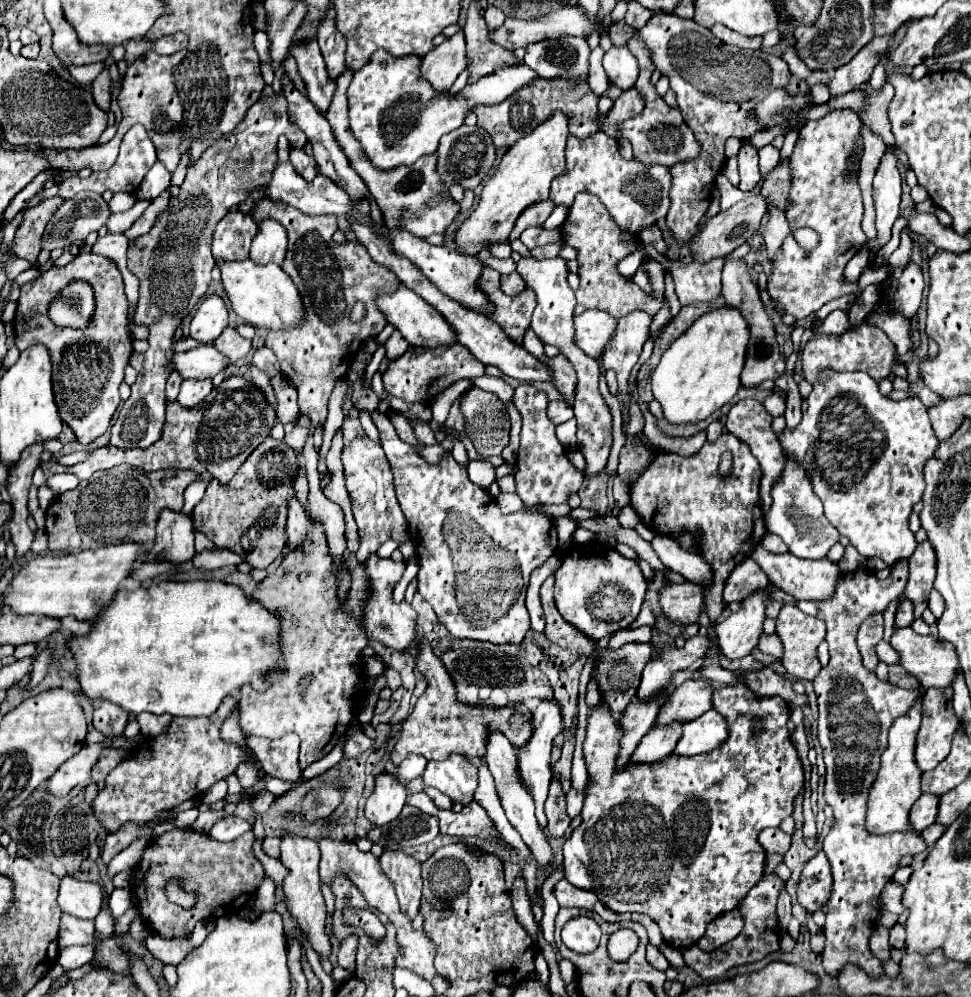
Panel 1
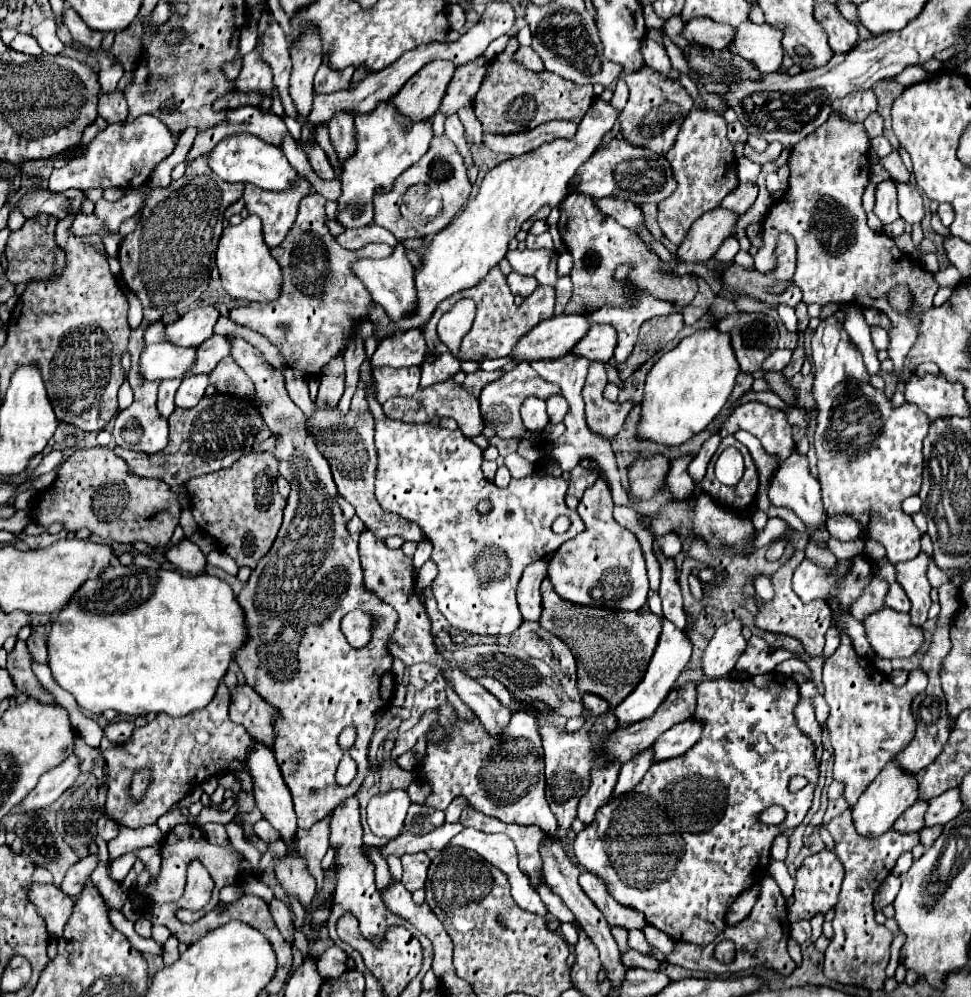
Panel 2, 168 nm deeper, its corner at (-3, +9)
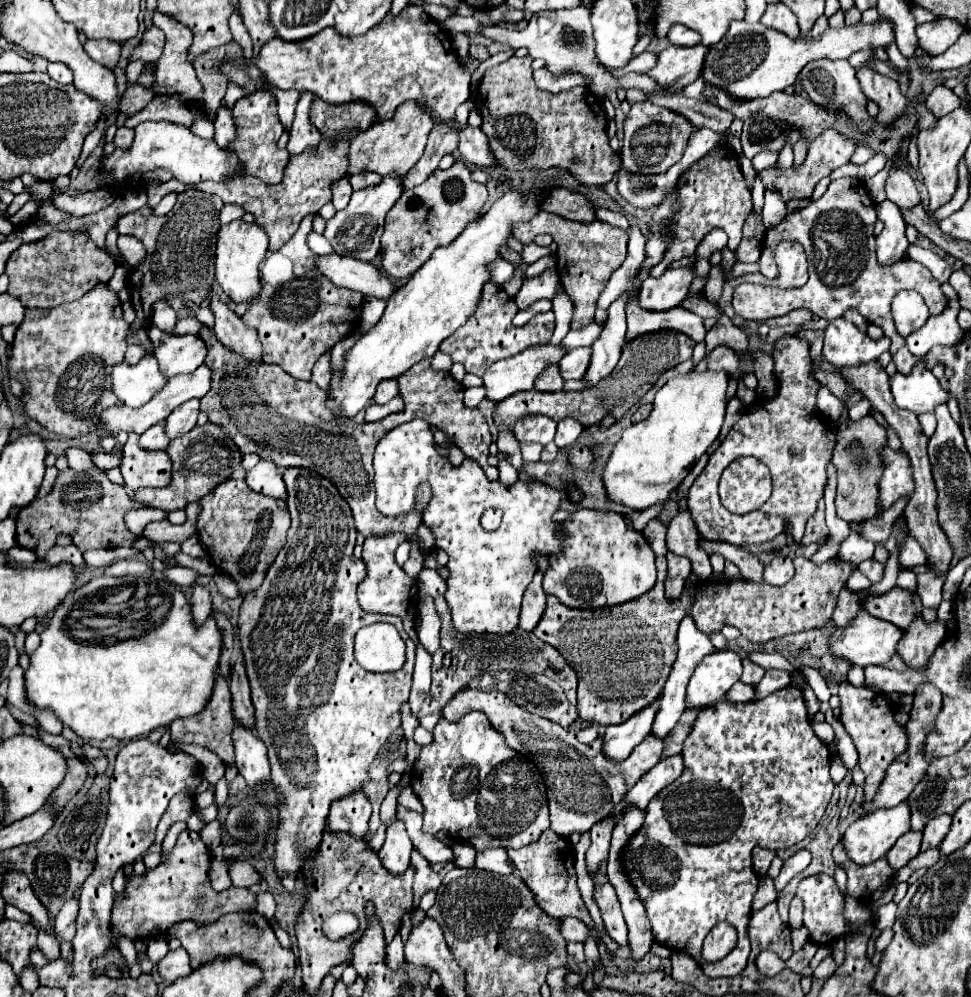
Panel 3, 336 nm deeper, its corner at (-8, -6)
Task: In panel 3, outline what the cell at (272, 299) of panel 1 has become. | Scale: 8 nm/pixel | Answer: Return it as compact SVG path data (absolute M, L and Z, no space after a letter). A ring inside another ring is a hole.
M242 220L220 226L216 234L216 280L222 292L234 302L250 302L256 292L260 292L258 264L264 260L268 250L268 236L256 224L246 224Z

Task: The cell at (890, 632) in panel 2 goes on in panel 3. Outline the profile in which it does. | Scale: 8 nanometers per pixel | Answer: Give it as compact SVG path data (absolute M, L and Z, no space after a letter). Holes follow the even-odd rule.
M860 612L854 620L850 620L848 626L842 626L842 628L832 628L830 634L828 634L828 642L830 642L830 652L832 652L832 658L840 658L840 660L846 660L854 666L860 666L860 668L866 668L870 664L886 664L894 654L896 654L896 644L900 640L904 632L900 632L900 628L896 628L894 624L888 624L880 618L874 618L874 616L868 616L868 612Z

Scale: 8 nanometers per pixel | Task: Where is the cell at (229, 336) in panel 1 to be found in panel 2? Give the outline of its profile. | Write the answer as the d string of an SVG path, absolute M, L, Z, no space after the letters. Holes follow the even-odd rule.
M213 335L199 345L199 359L191 373L211 373L221 359L231 355L231 341L227 335Z

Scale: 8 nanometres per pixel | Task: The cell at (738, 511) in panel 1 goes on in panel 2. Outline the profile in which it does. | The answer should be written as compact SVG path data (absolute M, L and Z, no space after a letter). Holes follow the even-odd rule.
M733 435L723 437L723 441L721 441L721 445L719 445L719 451L717 451L717 453L711 457L711 461L709 461L709 467L707 467L705 477L703 477L697 485L699 485L701 491L707 491L707 495L709 495L713 501L717 501L717 503L721 503L721 505L725 505L725 507L731 507L731 509L737 511L737 513L749 513L749 511L751 511L751 505L755 503L755 495L757 495L757 487L759 487L759 485L757 485L757 469L755 469L755 463L753 463L753 459L751 459L749 449L747 449L743 443L739 443ZM729 445L737 447L737 449L743 453L743 459L745 459L743 479L741 479L737 485L733 485L733 487L727 487L727 485L723 485L723 483L719 483L719 481L715 479L715 475L713 475L713 463L715 463L715 459L719 457L721 449L725 449L725 447L729 447Z

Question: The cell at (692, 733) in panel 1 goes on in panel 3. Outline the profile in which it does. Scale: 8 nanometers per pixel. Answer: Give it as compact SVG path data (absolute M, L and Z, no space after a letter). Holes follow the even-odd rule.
M680 754L660 760L646 776L642 776L642 780L624 796L624 800L620 804L616 804L616 808L612 812L614 824L630 808L638 808L638 810L644 812L646 806L648 806L648 802L660 790L664 790L666 786L670 786L682 774L682 770L684 770L684 764L682 764L682 756Z

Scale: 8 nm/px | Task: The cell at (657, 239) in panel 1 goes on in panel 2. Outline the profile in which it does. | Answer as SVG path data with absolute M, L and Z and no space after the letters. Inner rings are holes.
M595 199L595 201L607 215L615 217L619 223L623 223L629 229L637 229L645 225L641 209L629 201L615 201L615 199Z

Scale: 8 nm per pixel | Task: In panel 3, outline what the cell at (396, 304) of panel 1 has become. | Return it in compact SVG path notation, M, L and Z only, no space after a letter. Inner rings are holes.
M330 252L324 256L316 256L314 264L320 274L324 274L336 286L350 288L364 296L376 296L382 300L388 300L394 294L394 286L388 276L384 276L384 272L380 272L370 262L356 260L348 254Z

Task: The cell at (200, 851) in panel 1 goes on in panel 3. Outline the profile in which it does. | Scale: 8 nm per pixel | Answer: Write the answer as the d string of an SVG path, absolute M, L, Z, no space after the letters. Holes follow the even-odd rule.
M184 830L178 836L176 846L170 854L166 854L154 870L146 870L144 874L126 874L126 888L122 894L116 894L114 908L110 916L110 934L114 942L114 950L106 952L106 956L94 958L92 968L96 972L106 970L106 966L130 968L124 956L118 950L118 940L122 936L130 940L152 938L166 934L180 920L200 920L200 924L210 924L228 912L254 912L256 910L256 894L246 888L228 888L224 892L214 892L208 880L210 870L210 852L200 840L200 834L194 830Z

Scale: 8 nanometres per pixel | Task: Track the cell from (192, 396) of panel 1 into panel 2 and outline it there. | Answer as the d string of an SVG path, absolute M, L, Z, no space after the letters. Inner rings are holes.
M207 373L185 377L183 383L181 383L181 387L177 389L175 405L181 407L181 409L195 407L201 401L201 397L205 395L207 387L209 387L209 375Z

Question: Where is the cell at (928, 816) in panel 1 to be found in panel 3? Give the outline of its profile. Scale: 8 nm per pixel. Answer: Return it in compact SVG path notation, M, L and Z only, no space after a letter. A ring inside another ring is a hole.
M906 832L904 836L900 836L898 842L886 854L888 864L894 870L900 870L902 866L906 866L920 852L920 842L922 842L922 832Z

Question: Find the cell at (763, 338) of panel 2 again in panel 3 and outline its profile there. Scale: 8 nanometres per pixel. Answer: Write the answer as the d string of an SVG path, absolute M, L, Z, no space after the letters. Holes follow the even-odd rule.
M716 346L708 356L706 356L706 364L710 372L736 372L738 368L738 358L736 354L728 348L728 346Z

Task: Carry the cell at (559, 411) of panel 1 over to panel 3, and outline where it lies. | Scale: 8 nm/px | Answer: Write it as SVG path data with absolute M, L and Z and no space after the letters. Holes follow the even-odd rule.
M572 418L560 420L560 422L558 422L558 430L556 430L556 438L554 438L556 446L558 446L558 448L566 448L566 446L574 444L574 442L580 438L582 430L584 430L582 424L576 422L576 420L572 420Z

